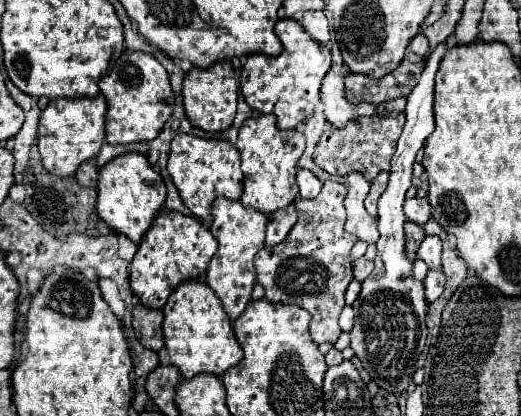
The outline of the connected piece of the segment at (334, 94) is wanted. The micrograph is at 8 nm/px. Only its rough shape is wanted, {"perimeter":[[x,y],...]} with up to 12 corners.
{"perimeter":[[336,41],[332,67],[320,87],[326,119],[344,127],[352,117],[376,115],[370,103],[346,103],[346,65]]}

